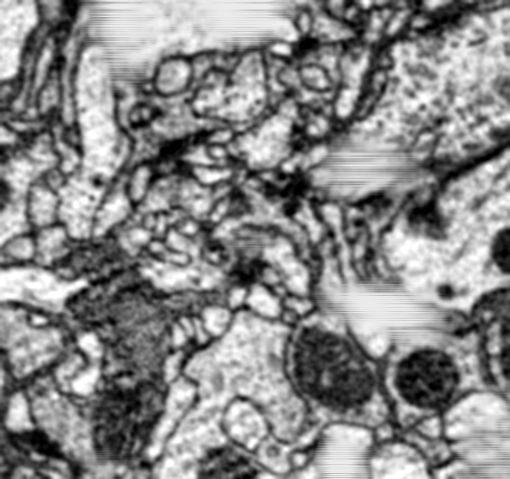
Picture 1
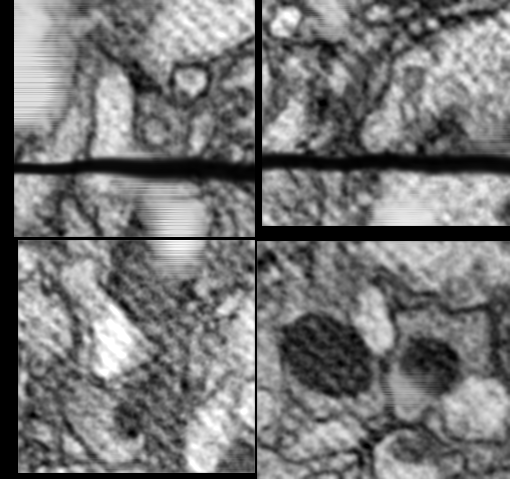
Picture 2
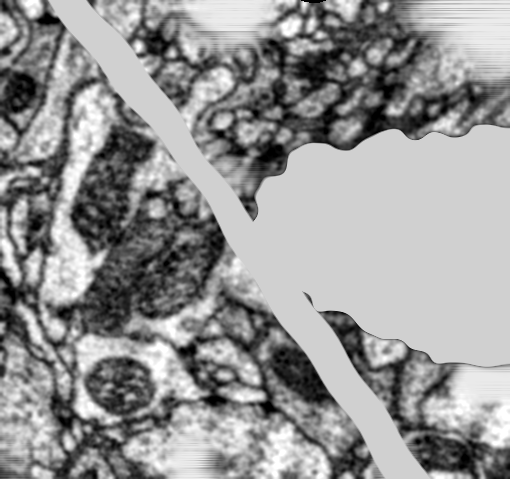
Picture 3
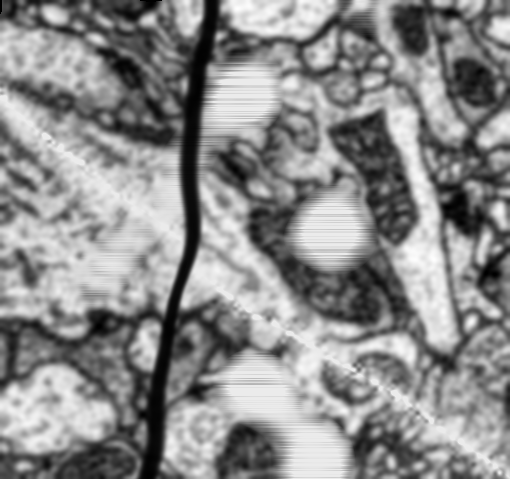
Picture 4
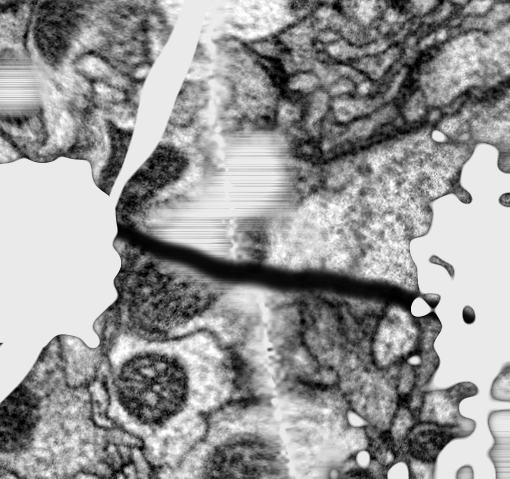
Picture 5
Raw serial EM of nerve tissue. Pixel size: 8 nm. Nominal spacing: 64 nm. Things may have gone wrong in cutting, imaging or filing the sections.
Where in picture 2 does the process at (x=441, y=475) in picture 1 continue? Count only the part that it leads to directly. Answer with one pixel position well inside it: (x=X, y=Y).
(x=456, y=463)

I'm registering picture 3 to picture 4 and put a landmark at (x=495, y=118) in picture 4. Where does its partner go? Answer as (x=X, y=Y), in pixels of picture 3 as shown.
(x=0, y=124)

